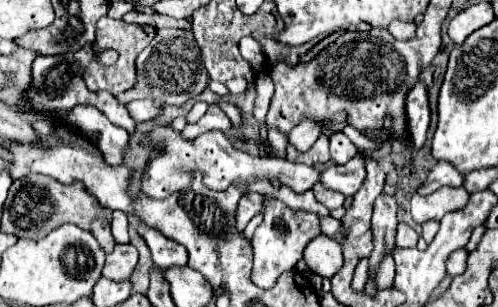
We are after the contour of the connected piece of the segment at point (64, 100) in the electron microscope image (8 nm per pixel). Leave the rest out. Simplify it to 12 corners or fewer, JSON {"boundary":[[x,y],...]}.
{"boundary":[[92,44],[36,56],[22,110],[94,106],[132,136],[136,122],[108,92],[90,92],[82,70]]}

